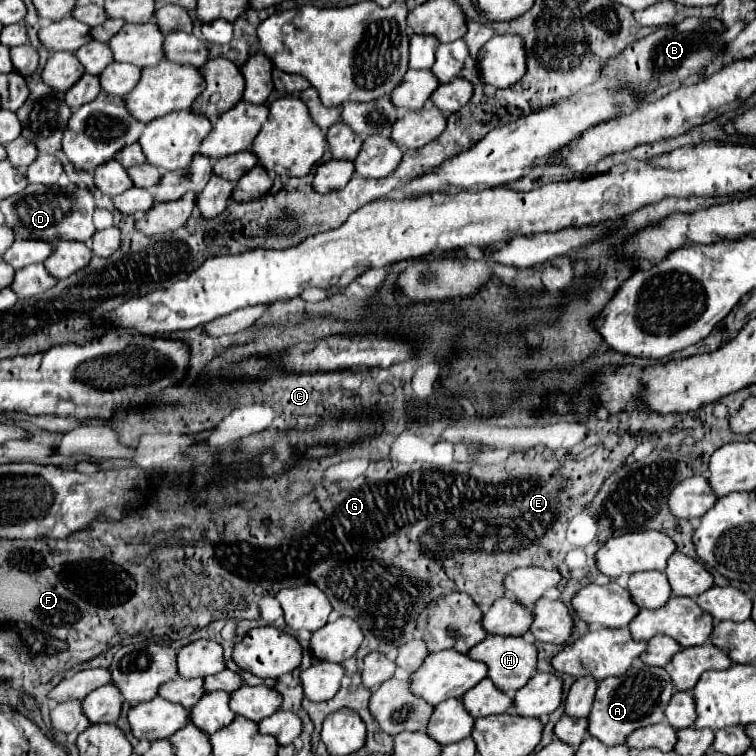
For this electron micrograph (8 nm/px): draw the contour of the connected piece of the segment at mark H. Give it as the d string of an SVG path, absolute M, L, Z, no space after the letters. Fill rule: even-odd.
M486 636L480 644L476 644L468 656L472 660L480 660L488 666L488 678L494 682L498 690L504 690L508 694L522 688L532 674L536 672L536 646L526 642L522 636L506 638L506 636Z

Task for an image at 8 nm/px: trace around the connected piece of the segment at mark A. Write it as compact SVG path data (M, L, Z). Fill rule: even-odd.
M636 660L624 676L598 682L592 710L588 714L588 734L606 746L624 744L626 736L638 728L664 720L664 708L672 698L672 682L664 668L652 668Z

